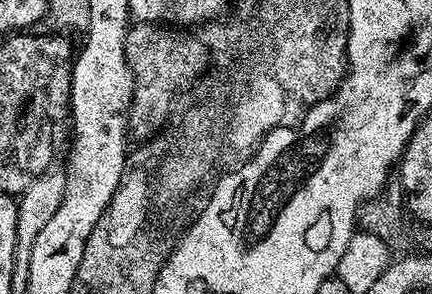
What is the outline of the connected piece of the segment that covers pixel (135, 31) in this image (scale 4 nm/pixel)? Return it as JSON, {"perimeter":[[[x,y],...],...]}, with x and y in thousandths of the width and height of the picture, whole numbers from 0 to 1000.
{"perimeter":[[[313,78],[294,112],[294,204],[313,265],[313,313],[303,333],[303,384],[294,398],[294,425],[306,463],[322,480],[340,480],[368,456],[389,429],[387,401],[396,391],[396,361],[405,333],[431,303],[440,282],[451,282],[479,241],[479,214],[491,211],[493,190],[479,170],[477,146],[458,116],[433,99],[398,99],[387,85],[361,78]]]}

